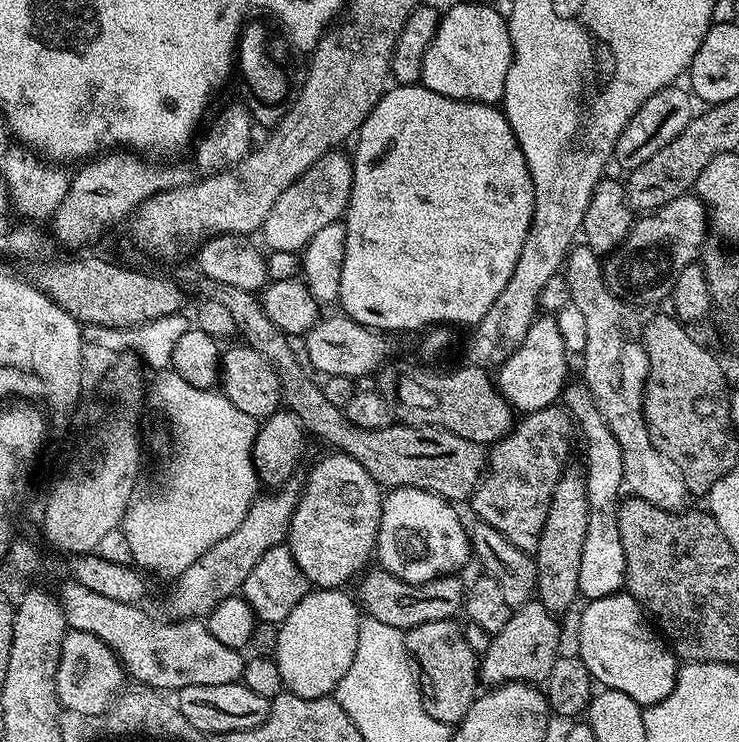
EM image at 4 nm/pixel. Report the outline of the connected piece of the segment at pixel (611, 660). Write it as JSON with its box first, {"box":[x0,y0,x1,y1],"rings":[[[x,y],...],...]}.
{"box":[578,590,678,706],"rings":[[[621,590],[606,598],[587,601],[583,606],[578,655],[593,681],[630,694],[642,706],[662,702],[676,685],[678,657],[658,635],[640,603]]]}

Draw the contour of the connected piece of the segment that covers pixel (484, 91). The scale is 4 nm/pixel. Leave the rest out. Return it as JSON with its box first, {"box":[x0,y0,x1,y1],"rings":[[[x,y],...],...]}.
{"box":[421,4,512,105],"rings":[[[456,4],[440,17],[440,25],[434,34],[434,42],[426,50],[421,81],[425,88],[434,90],[455,100],[473,100],[479,104],[499,105],[504,98],[506,74],[512,65],[512,39],[508,33],[508,21],[484,4]]]}

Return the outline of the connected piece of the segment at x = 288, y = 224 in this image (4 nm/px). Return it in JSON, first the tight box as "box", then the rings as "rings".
{"box":[262,150,352,253],"rings":[[[344,150],[326,153],[314,166],[310,166],[300,179],[285,192],[278,194],[262,229],[262,237],[276,252],[299,253],[322,230],[322,226],[335,224],[345,215],[352,189],[352,161]]]}

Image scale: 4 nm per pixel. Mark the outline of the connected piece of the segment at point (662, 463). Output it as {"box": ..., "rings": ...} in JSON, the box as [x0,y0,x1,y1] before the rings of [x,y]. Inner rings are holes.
{"box":[566,246,690,510],"rings":[[[587,246],[573,247],[572,251],[568,253],[566,261],[566,275],[570,286],[570,294],[572,295],[571,303],[580,311],[580,316],[584,319],[584,376],[582,376],[583,383],[587,384],[588,389],[592,392],[592,397],[596,400],[598,410],[602,414],[602,418],[610,426],[610,430],[614,434],[614,438],[618,442],[618,446],[622,450],[622,466],[624,467],[624,484],[627,487],[632,487],[636,491],[635,495],[641,500],[650,502],[659,508],[666,508],[669,510],[680,510],[685,507],[684,504],[690,497],[690,490],[684,481],[682,470],[676,463],[670,459],[662,450],[658,450],[656,443],[652,441],[652,435],[648,432],[648,423],[644,417],[644,388],[648,385],[648,347],[644,344],[644,326],[641,317],[636,317],[637,309],[633,307],[629,301],[621,300],[615,293],[608,288],[608,283],[604,281],[604,266],[601,257],[594,251],[594,249]]]}

